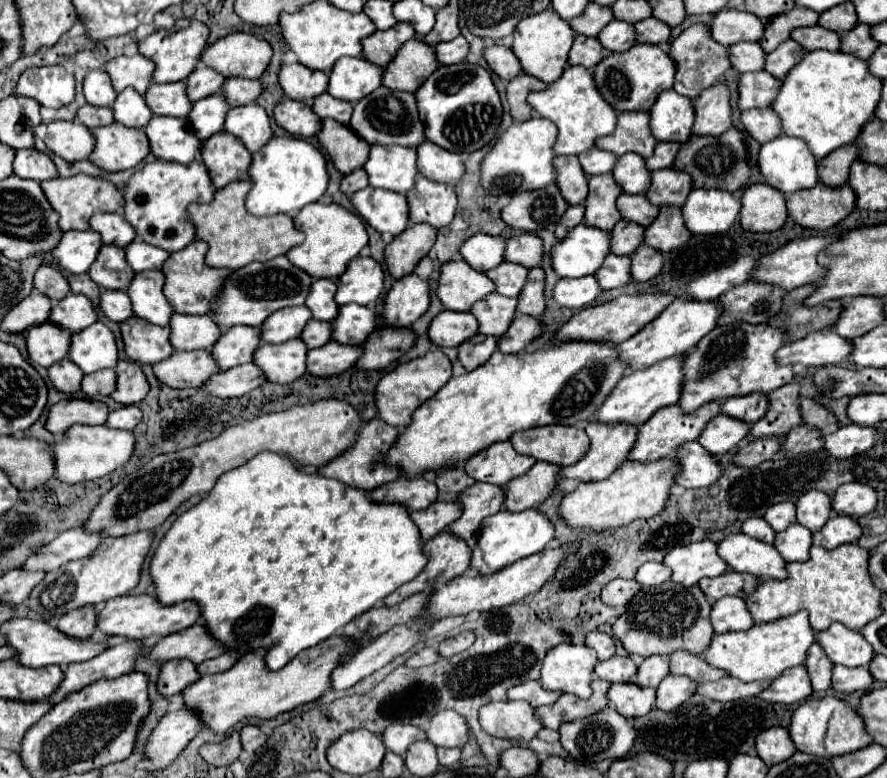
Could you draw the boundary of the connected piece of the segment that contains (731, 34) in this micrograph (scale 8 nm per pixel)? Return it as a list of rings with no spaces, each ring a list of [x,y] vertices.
[[[721,10],[713,16],[709,30],[713,40],[725,46],[733,46],[743,40],[757,42],[763,32],[763,20],[741,10]]]

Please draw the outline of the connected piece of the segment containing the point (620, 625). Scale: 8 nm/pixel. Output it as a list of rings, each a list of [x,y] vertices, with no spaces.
[[[671,580],[661,586],[641,588],[627,604],[625,612],[613,624],[613,636],[621,640],[629,654],[653,656],[653,654],[673,654],[677,650],[703,654],[713,638],[713,626],[709,620],[711,604],[707,602],[701,588],[675,584]]]

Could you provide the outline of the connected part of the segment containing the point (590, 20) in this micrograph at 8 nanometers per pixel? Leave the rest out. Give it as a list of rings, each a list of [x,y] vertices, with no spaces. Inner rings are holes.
[[[589,2],[579,16],[569,20],[569,26],[573,28],[575,34],[597,36],[611,20],[613,20],[613,12],[609,6],[599,6]]]

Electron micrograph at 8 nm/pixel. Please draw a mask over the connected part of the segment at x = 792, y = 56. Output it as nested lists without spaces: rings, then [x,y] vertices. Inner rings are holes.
[[[785,40],[781,46],[777,46],[773,52],[765,56],[763,70],[767,70],[771,76],[781,80],[781,76],[785,76],[785,72],[789,72],[789,68],[793,68],[793,64],[797,64],[797,60],[801,60],[803,54],[805,54],[805,48],[801,48],[793,40]]]

